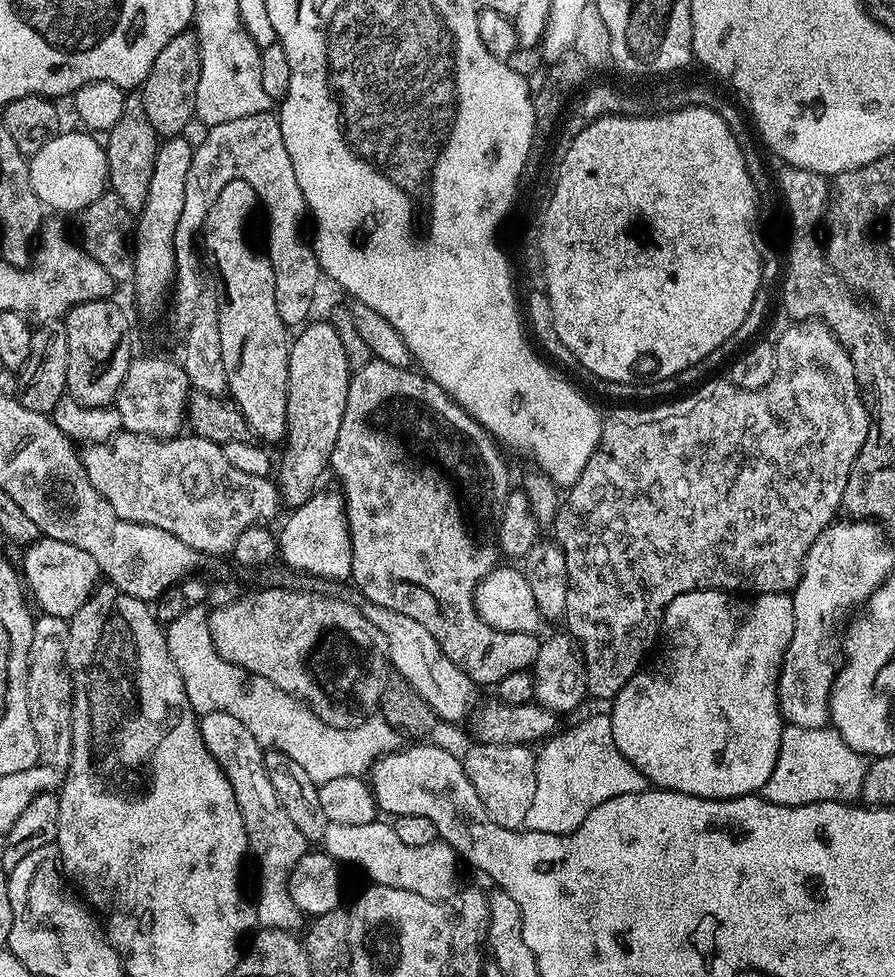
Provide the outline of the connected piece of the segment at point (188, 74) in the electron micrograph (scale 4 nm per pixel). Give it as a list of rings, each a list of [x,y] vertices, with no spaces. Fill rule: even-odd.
[[[192,30],[170,38],[170,42],[162,46],[162,54],[154,58],[154,66],[150,66],[148,77],[142,85],[142,99],[146,118],[150,118],[150,126],[154,126],[157,137],[171,138],[181,135],[185,131],[183,128],[193,122],[196,115],[199,70],[199,42]]]

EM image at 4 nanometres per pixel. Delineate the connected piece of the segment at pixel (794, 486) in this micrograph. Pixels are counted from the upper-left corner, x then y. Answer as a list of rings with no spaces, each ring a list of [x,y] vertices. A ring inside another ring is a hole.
[[[796,322],[791,326],[793,328],[786,329],[780,340],[775,341],[774,378],[770,378],[770,382],[766,382],[766,386],[758,390],[751,392],[739,388],[728,378],[709,378],[683,398],[660,402],[655,406],[616,408],[609,416],[603,417],[598,446],[594,454],[590,454],[586,470],[582,470],[575,484],[567,489],[568,496],[566,492],[560,510],[556,513],[554,525],[554,539],[564,552],[568,571],[568,593],[564,611],[566,621],[568,620],[566,628],[583,653],[589,697],[597,696],[605,702],[615,700],[622,686],[626,686],[633,674],[640,671],[645,663],[644,655],[653,651],[662,632],[664,612],[670,602],[678,598],[678,594],[703,588],[718,588],[722,592],[733,594],[791,593],[800,581],[804,559],[810,546],[814,546],[814,542],[826,531],[829,524],[837,519],[836,511],[841,511],[844,502],[846,478],[850,478],[850,470],[868,437],[868,408],[860,397],[854,362],[850,362],[850,354],[846,354],[835,334],[819,322]]]

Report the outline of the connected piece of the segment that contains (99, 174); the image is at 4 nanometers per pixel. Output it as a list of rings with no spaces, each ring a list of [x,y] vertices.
[[[67,130],[61,131],[53,140],[46,142],[46,146],[42,146],[42,150],[38,150],[38,154],[34,154],[30,157],[28,165],[30,166],[30,186],[34,186],[34,194],[38,194],[38,198],[41,200],[45,209],[54,211],[53,213],[62,214],[58,212],[73,212],[73,214],[79,214],[84,211],[84,209],[89,208],[94,201],[99,196],[103,196],[106,189],[108,188],[108,159],[104,153],[105,145],[100,144],[95,135],[89,134],[87,131],[79,130],[80,132],[67,132]]]

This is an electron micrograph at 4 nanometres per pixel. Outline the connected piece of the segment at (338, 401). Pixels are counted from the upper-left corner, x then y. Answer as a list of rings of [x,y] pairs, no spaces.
[[[315,320],[305,323],[297,336],[295,333],[288,350],[288,431],[283,445],[284,457],[278,460],[280,499],[288,510],[305,504],[317,491],[320,475],[329,471],[334,442],[338,442],[338,430],[342,427],[342,414],[348,401],[350,369],[346,349],[331,322]]]

